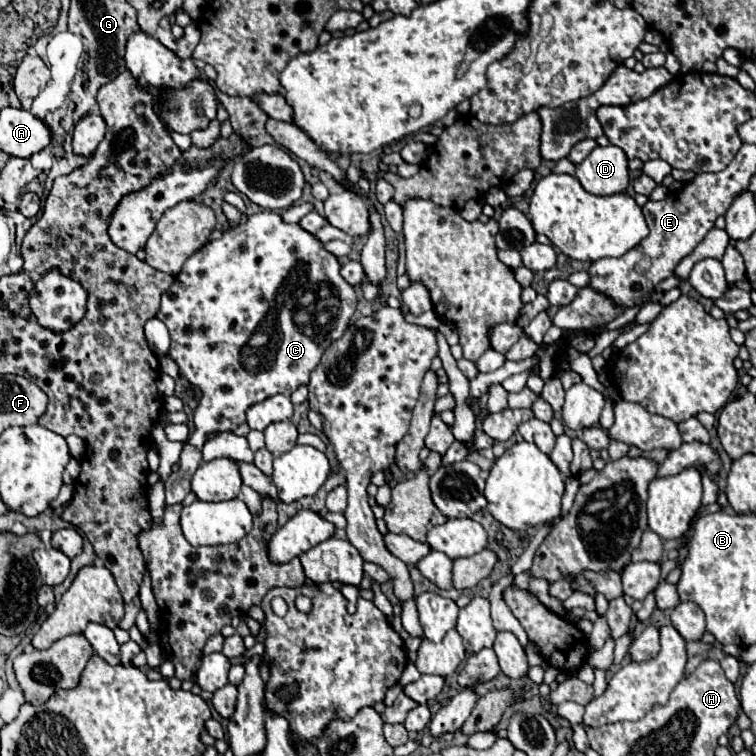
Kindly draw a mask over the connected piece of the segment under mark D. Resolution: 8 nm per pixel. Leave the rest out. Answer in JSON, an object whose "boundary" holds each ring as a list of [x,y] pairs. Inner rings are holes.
{"boundary":[[[615,145],[595,147],[577,167],[575,177],[593,195],[623,193],[629,185],[627,161],[625,151]]]}

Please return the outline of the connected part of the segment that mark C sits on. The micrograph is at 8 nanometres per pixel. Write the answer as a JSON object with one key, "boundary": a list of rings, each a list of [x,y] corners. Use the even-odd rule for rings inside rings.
{"boundary":[[[261,211],[261,213],[251,215],[245,223],[229,229],[221,239],[209,241],[195,255],[191,255],[191,259],[187,259],[187,263],[183,265],[181,273],[175,277],[173,285],[161,295],[161,305],[159,305],[159,311],[157,311],[155,317],[159,321],[163,321],[167,325],[167,329],[169,329],[169,333],[171,333],[171,349],[169,349],[169,355],[179,365],[179,373],[195,389],[201,391],[201,397],[199,397],[197,407],[195,407],[195,413],[193,413],[195,431],[189,437],[189,443],[191,445],[195,445],[195,447],[201,449],[203,443],[205,443],[205,439],[207,439],[207,435],[213,435],[213,433],[219,433],[219,431],[233,431],[239,425],[243,425],[245,423],[245,411],[251,405],[255,405],[259,401],[265,401],[267,397],[277,395],[277,393],[283,393],[283,395],[289,397],[297,387],[309,383],[309,375],[319,365],[323,351],[345,333],[345,329],[349,325],[349,319],[351,319],[351,315],[355,313],[355,307],[357,307],[355,291],[341,277],[339,269],[341,269],[341,265],[339,265],[337,257],[333,253],[329,253],[325,249],[325,245],[315,235],[307,233],[299,223],[285,223],[281,219],[281,215],[277,215],[273,211]],[[315,297],[317,297],[317,315],[307,315],[309,313],[307,307],[313,307],[311,301],[315,301]]]}

